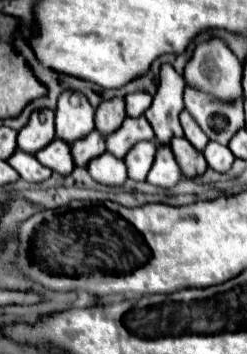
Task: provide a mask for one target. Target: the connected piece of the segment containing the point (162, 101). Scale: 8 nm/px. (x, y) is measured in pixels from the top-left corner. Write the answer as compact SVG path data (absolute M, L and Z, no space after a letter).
M163 65L157 95L153 97L151 107L145 111L145 117L161 145L169 145L173 137L183 137L183 129L179 125L179 113L185 109L183 91L183 75L179 75L171 65Z

